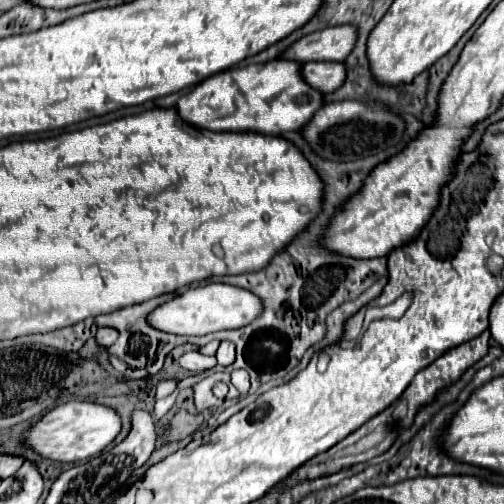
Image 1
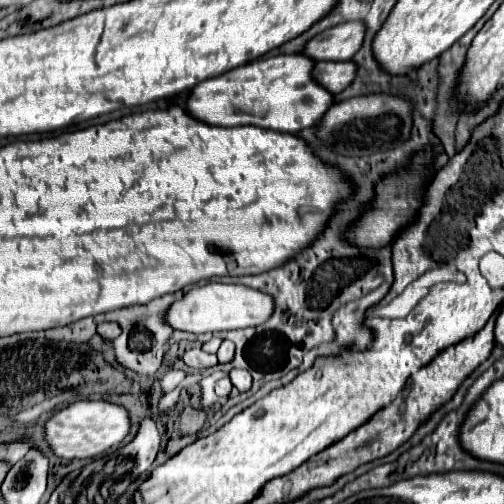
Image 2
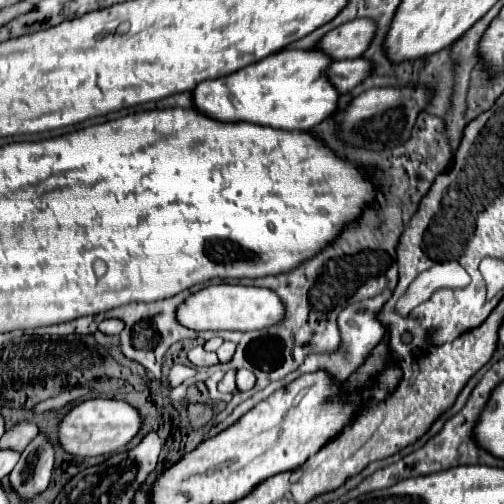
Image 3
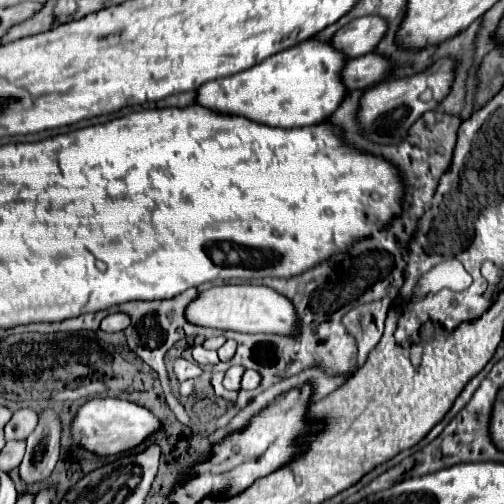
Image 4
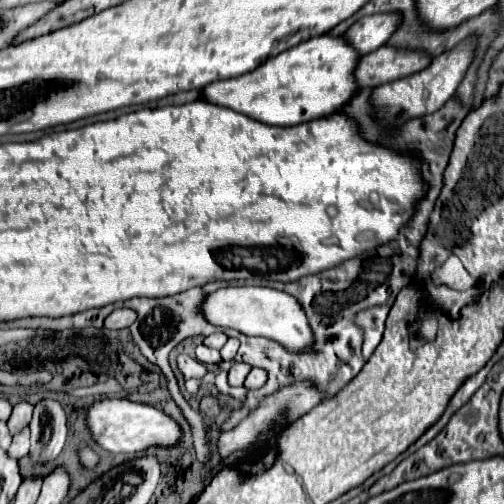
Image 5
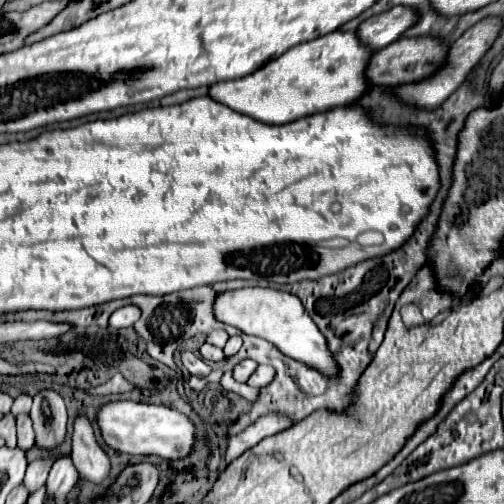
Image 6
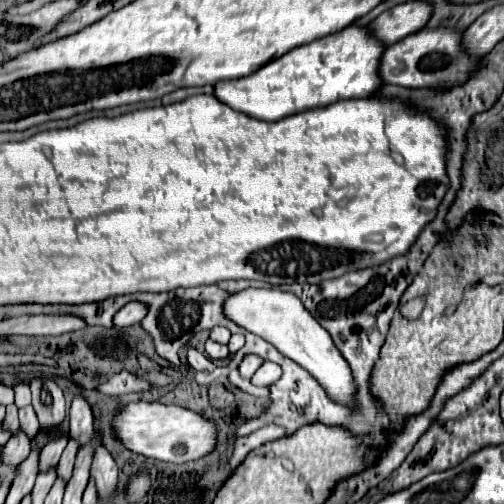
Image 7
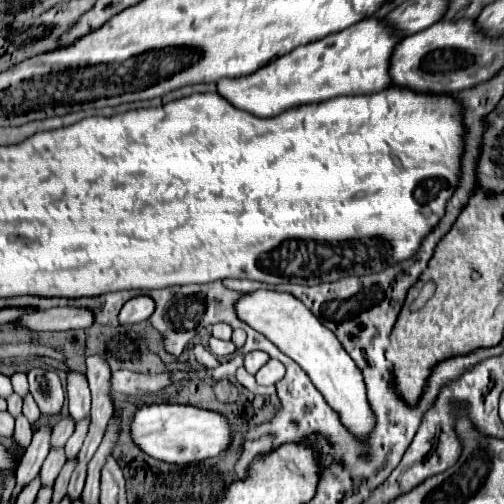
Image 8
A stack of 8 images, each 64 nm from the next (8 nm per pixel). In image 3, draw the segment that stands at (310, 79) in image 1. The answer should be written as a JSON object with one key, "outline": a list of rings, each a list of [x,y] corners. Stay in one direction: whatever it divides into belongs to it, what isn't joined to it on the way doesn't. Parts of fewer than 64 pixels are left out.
{"outline":[[[362,56],[356,60],[336,60],[328,70],[328,78],[338,92],[346,94],[356,88],[360,80],[368,78],[368,60],[364,60]]]}

